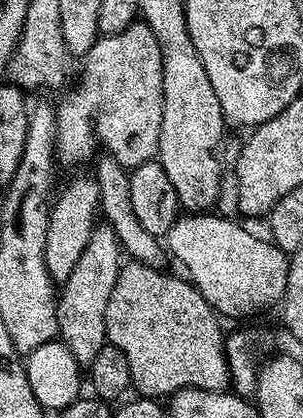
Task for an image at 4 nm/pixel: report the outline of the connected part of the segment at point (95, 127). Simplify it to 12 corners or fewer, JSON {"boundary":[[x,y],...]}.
{"boundary":[[144,21],[98,38],[55,107],[56,162],[157,153],[163,69]]}

